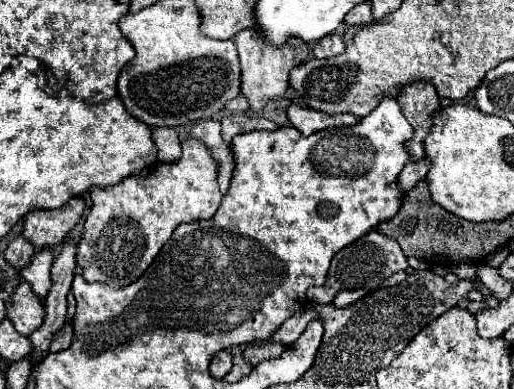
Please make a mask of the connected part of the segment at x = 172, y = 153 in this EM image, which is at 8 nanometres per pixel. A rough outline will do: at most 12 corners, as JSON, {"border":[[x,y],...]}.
{"border":[[155,128],[153,142],[161,162],[175,162],[181,156],[179,132]]}

